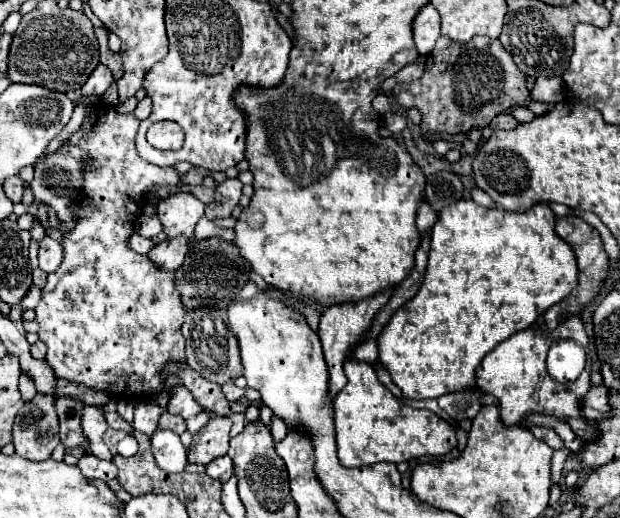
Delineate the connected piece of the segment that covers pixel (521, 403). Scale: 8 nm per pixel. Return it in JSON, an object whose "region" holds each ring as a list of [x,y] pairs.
{"region":[[[579,314],[567,318],[567,322],[559,324],[555,330],[545,332],[545,334],[537,332],[533,328],[521,330],[521,332],[513,334],[511,338],[507,338],[505,342],[501,342],[499,346],[495,346],[495,350],[491,350],[479,364],[479,370],[475,374],[477,386],[483,392],[493,394],[499,400],[499,408],[501,408],[499,414],[501,414],[503,426],[507,426],[507,428],[523,426],[531,414],[551,416],[551,418],[557,418],[559,422],[567,422],[567,418],[581,418],[581,414],[579,414],[581,402],[583,402],[587,390],[593,386],[591,368],[585,370],[579,380],[567,382],[567,384],[559,384],[553,378],[549,378],[547,364],[545,364],[547,350],[553,342],[557,342],[561,338],[573,338],[581,346],[589,344],[589,338],[587,338],[587,332],[585,332],[585,326],[583,326],[583,320]]]}

